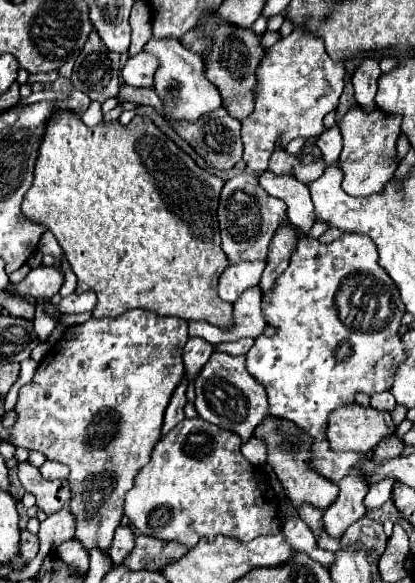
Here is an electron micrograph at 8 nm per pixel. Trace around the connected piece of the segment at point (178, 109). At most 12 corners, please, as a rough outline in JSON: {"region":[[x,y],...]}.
{"region":[[151,39],[153,89],[169,117],[221,107],[203,59],[177,39]]}

